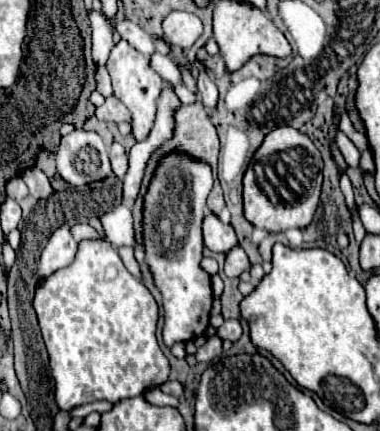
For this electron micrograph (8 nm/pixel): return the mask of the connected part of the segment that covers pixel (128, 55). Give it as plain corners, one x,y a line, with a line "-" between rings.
121,40
119,44
115,44
115,48
111,50
111,56
107,60
107,70
111,74
111,82
113,82
113,92
115,96
129,108
133,122
131,122
131,130
137,142
143,142
155,122
155,110
157,110
157,98
163,90
163,80
159,78
159,74
149,66
149,60
133,50
133,46
129,46
129,42

